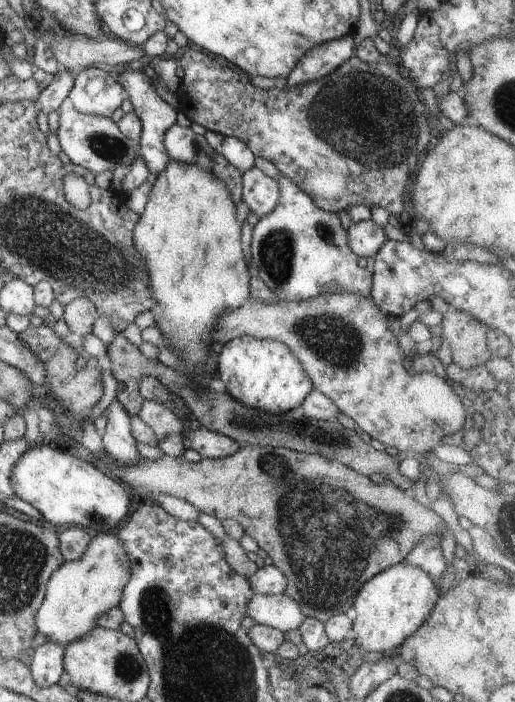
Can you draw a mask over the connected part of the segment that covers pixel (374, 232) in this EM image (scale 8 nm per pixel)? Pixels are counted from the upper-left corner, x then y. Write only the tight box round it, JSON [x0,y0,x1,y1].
[347,220,387,257]

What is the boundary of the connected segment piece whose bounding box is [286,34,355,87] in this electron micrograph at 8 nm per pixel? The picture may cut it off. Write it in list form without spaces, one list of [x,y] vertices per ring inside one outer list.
[[[351,34],[319,44],[307,50],[298,60],[294,70],[287,76],[286,86],[318,80],[340,67],[354,54],[354,35]]]

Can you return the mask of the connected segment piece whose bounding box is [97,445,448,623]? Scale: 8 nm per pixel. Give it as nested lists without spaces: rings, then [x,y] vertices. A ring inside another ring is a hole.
[[[246,445],[241,446],[234,454],[229,457],[219,459],[204,458],[197,463],[191,463],[185,458],[171,457],[168,455],[162,455],[159,459],[147,459],[142,457],[137,463],[131,465],[119,465],[104,449],[104,452],[97,456],[98,460],[102,460],[109,470],[111,477],[118,479],[124,487],[131,491],[134,496],[138,497],[146,493],[154,494],[168,494],[172,497],[176,497],[190,503],[200,513],[206,513],[215,517],[220,522],[225,519],[232,519],[238,524],[242,525],[244,533],[250,538],[253,538],[260,549],[266,551],[270,558],[274,561],[273,566],[276,566],[287,579],[287,590],[285,595],[292,598],[302,610],[302,613],[307,617],[322,621],[325,623],[328,619],[331,619],[338,613],[351,613],[353,602],[361,586],[370,580],[375,574],[383,571],[389,566],[394,566],[399,562],[405,560],[408,553],[416,546],[418,541],[421,541],[428,535],[438,535],[442,538],[442,533],[448,529],[448,525],[444,520],[435,513],[431,508],[426,508],[420,504],[413,496],[412,493],[405,492],[398,487],[395,487],[392,483],[375,485],[370,481],[370,477],[364,477],[363,474],[358,474],[350,467],[333,461],[314,453],[301,453],[286,447],[273,447],[270,445]]]

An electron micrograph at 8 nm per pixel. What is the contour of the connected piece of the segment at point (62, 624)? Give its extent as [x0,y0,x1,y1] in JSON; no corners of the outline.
[36,532,131,648]

